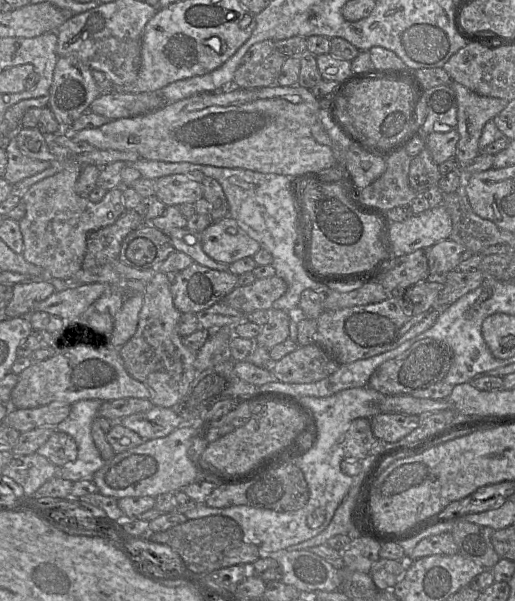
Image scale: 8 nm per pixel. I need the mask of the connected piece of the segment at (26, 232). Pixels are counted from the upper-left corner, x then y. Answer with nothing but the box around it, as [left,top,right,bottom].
[19,162,126,279]

